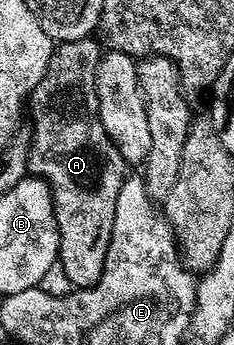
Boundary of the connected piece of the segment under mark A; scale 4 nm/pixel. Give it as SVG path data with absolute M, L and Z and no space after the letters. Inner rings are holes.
M94 37L58 43L46 75L36 85L28 100L28 115L34 118L34 131L30 136L29 170L37 178L46 180L50 186L50 196L54 198L54 216L58 226L58 259L68 273L68 281L74 289L91 287L100 281L110 253L112 225L116 221L116 197L120 197L120 185L124 185L128 174L128 164L120 149L110 140L110 135L102 124L98 112L98 90L96 89L96 69L102 59L103 48L98 48L99 40Z

